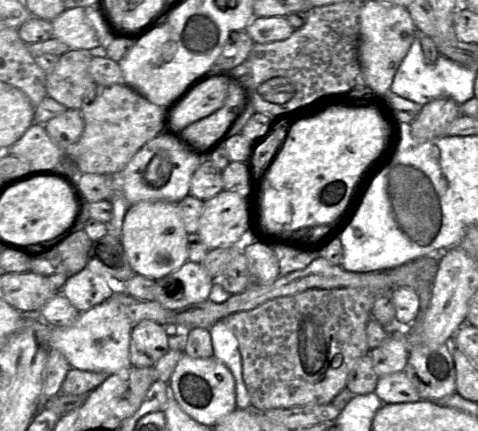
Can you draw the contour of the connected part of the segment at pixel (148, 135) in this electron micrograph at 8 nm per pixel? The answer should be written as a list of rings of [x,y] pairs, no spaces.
[[[126,84],[101,87],[95,99],[81,108],[80,112],[84,120],[84,131],[77,141],[63,150],[64,155],[75,162],[81,174],[118,176],[142,146],[160,135],[162,107],[149,102]]]

